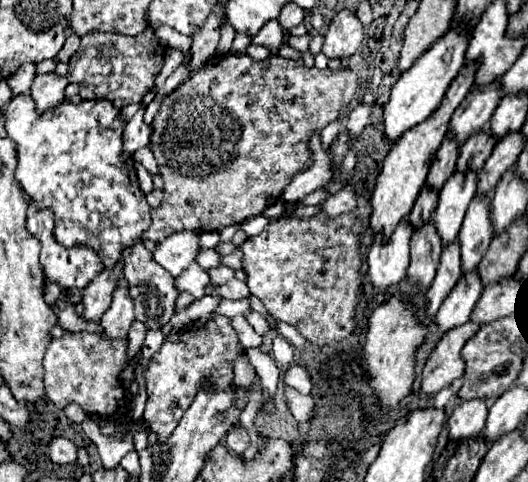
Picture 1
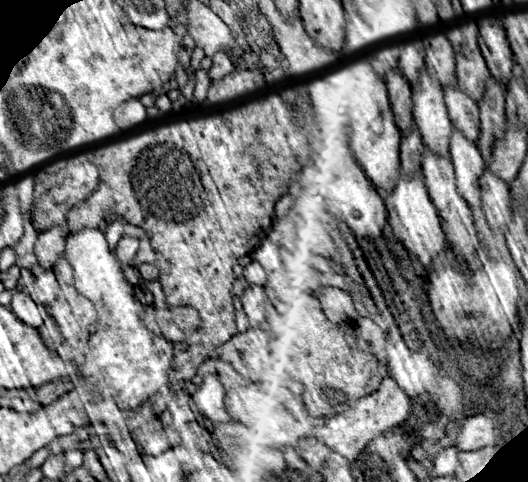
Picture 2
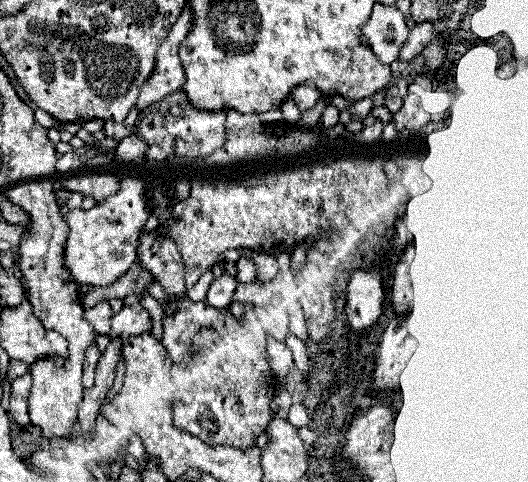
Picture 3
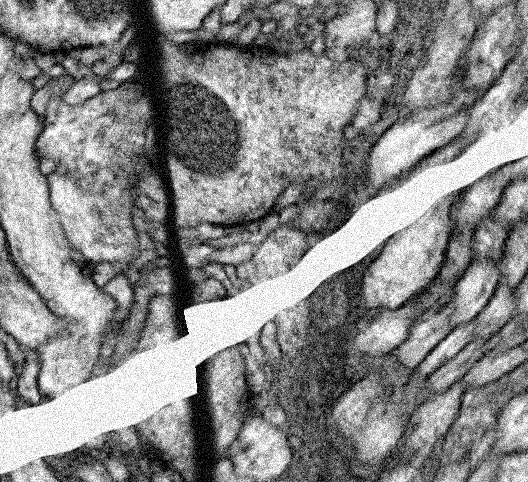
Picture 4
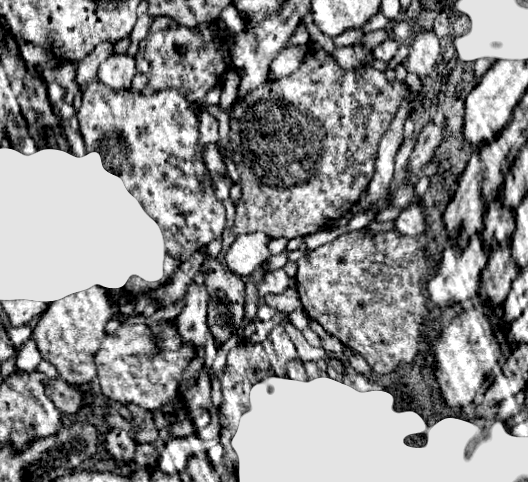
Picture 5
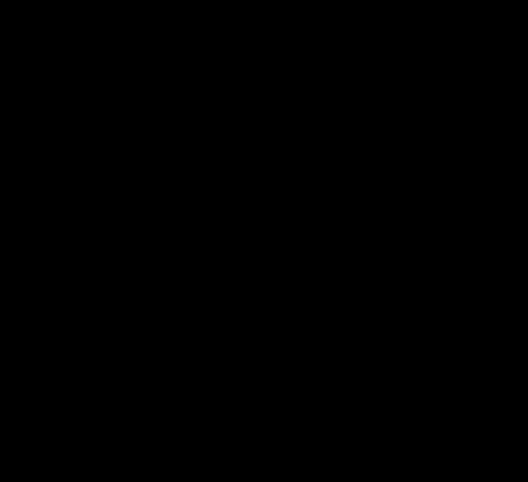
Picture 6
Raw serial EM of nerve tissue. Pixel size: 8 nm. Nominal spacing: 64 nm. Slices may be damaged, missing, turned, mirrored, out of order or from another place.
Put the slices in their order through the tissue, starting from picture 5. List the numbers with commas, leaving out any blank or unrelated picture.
5, 1, 4, 3, 2

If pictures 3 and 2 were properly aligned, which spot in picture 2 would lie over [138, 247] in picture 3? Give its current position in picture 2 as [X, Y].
[168, 335]

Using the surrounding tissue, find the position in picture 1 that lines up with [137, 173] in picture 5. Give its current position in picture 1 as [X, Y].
[70, 174]

